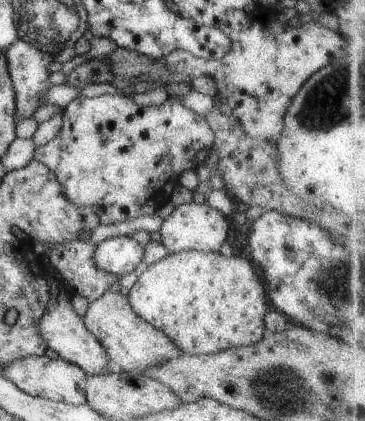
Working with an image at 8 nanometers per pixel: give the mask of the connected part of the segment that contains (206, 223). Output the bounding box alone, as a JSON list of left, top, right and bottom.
[159,202,229,254]

